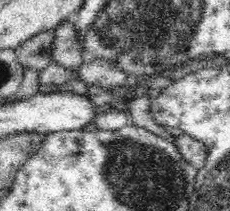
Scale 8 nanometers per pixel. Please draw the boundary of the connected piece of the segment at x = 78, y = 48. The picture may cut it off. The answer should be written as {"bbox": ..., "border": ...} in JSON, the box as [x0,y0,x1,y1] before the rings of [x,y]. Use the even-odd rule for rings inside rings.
{"bbox":[53,18,89,70],"border":[[[75,18],[63,20],[55,28],[53,53],[55,63],[64,68],[77,70],[84,64],[89,53],[84,50],[83,36],[75,29]]]}

